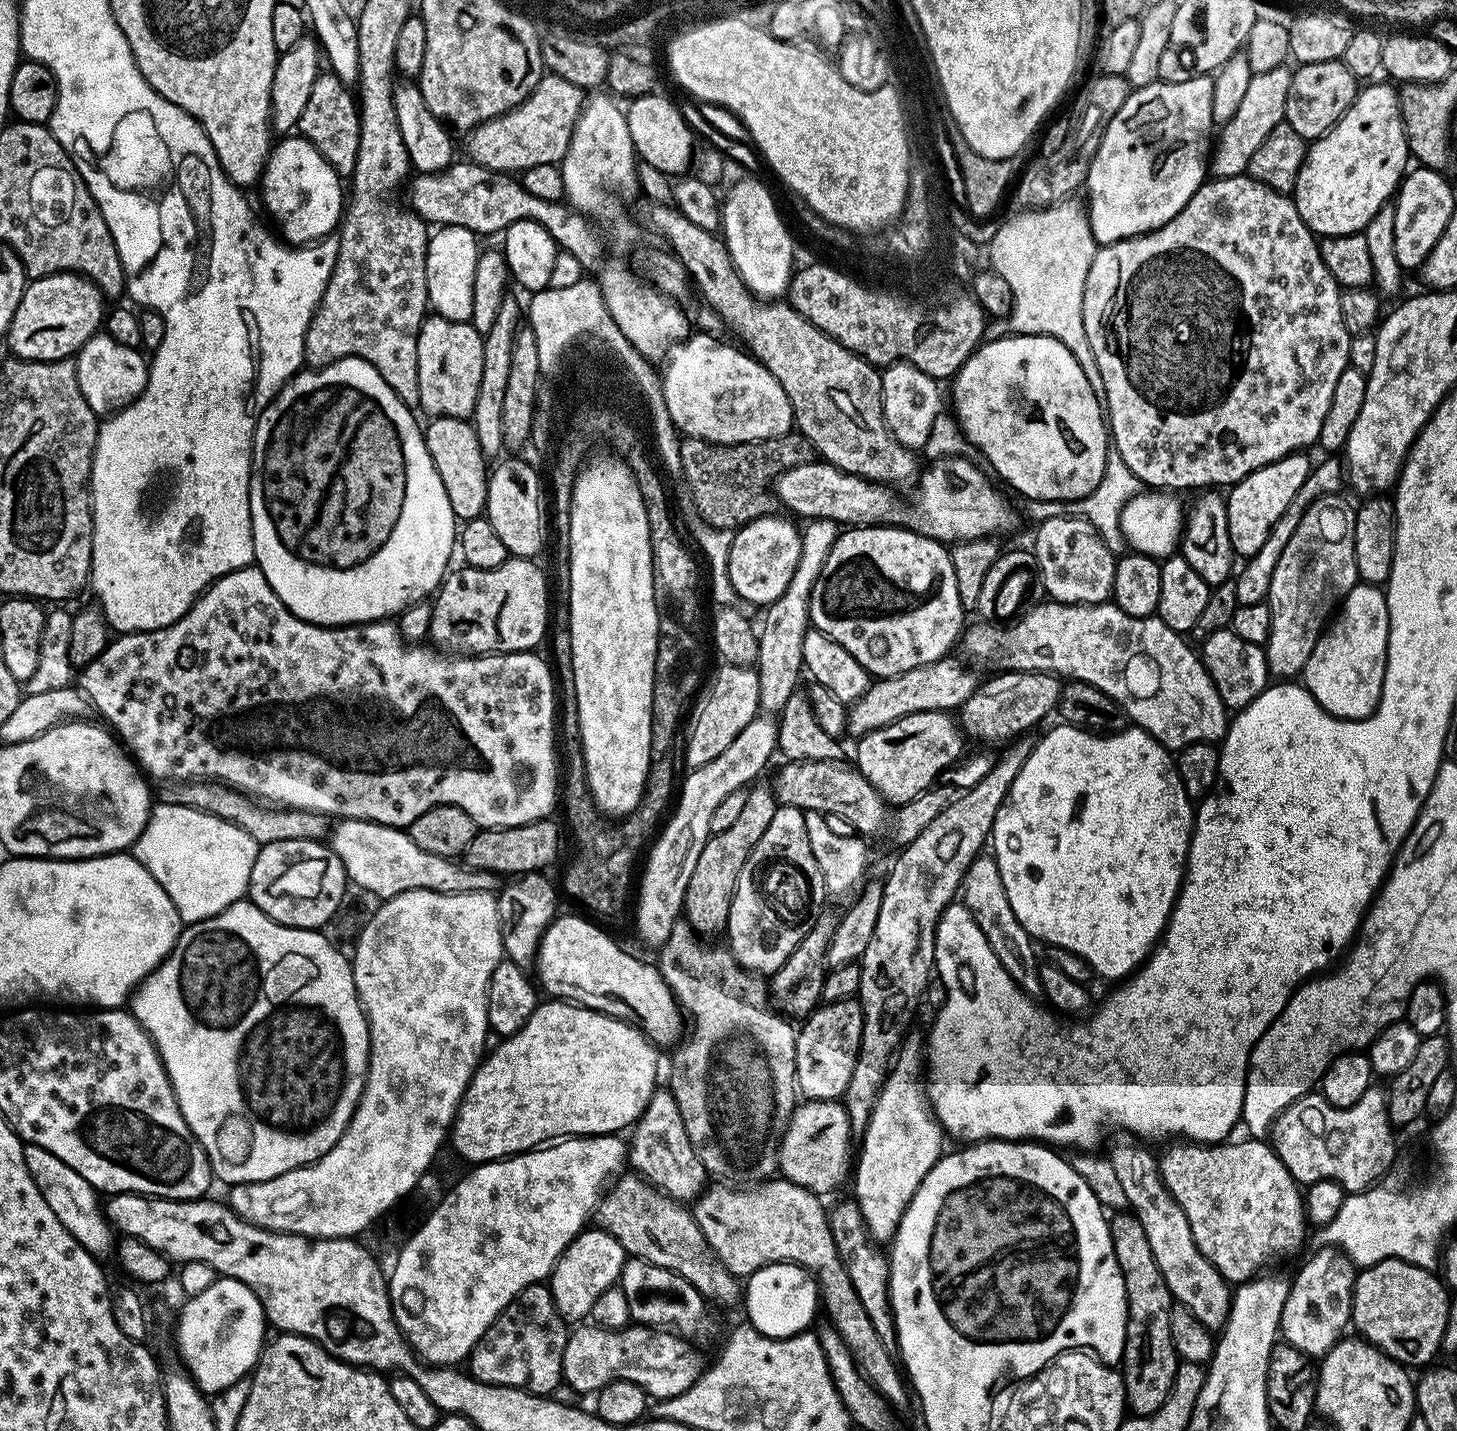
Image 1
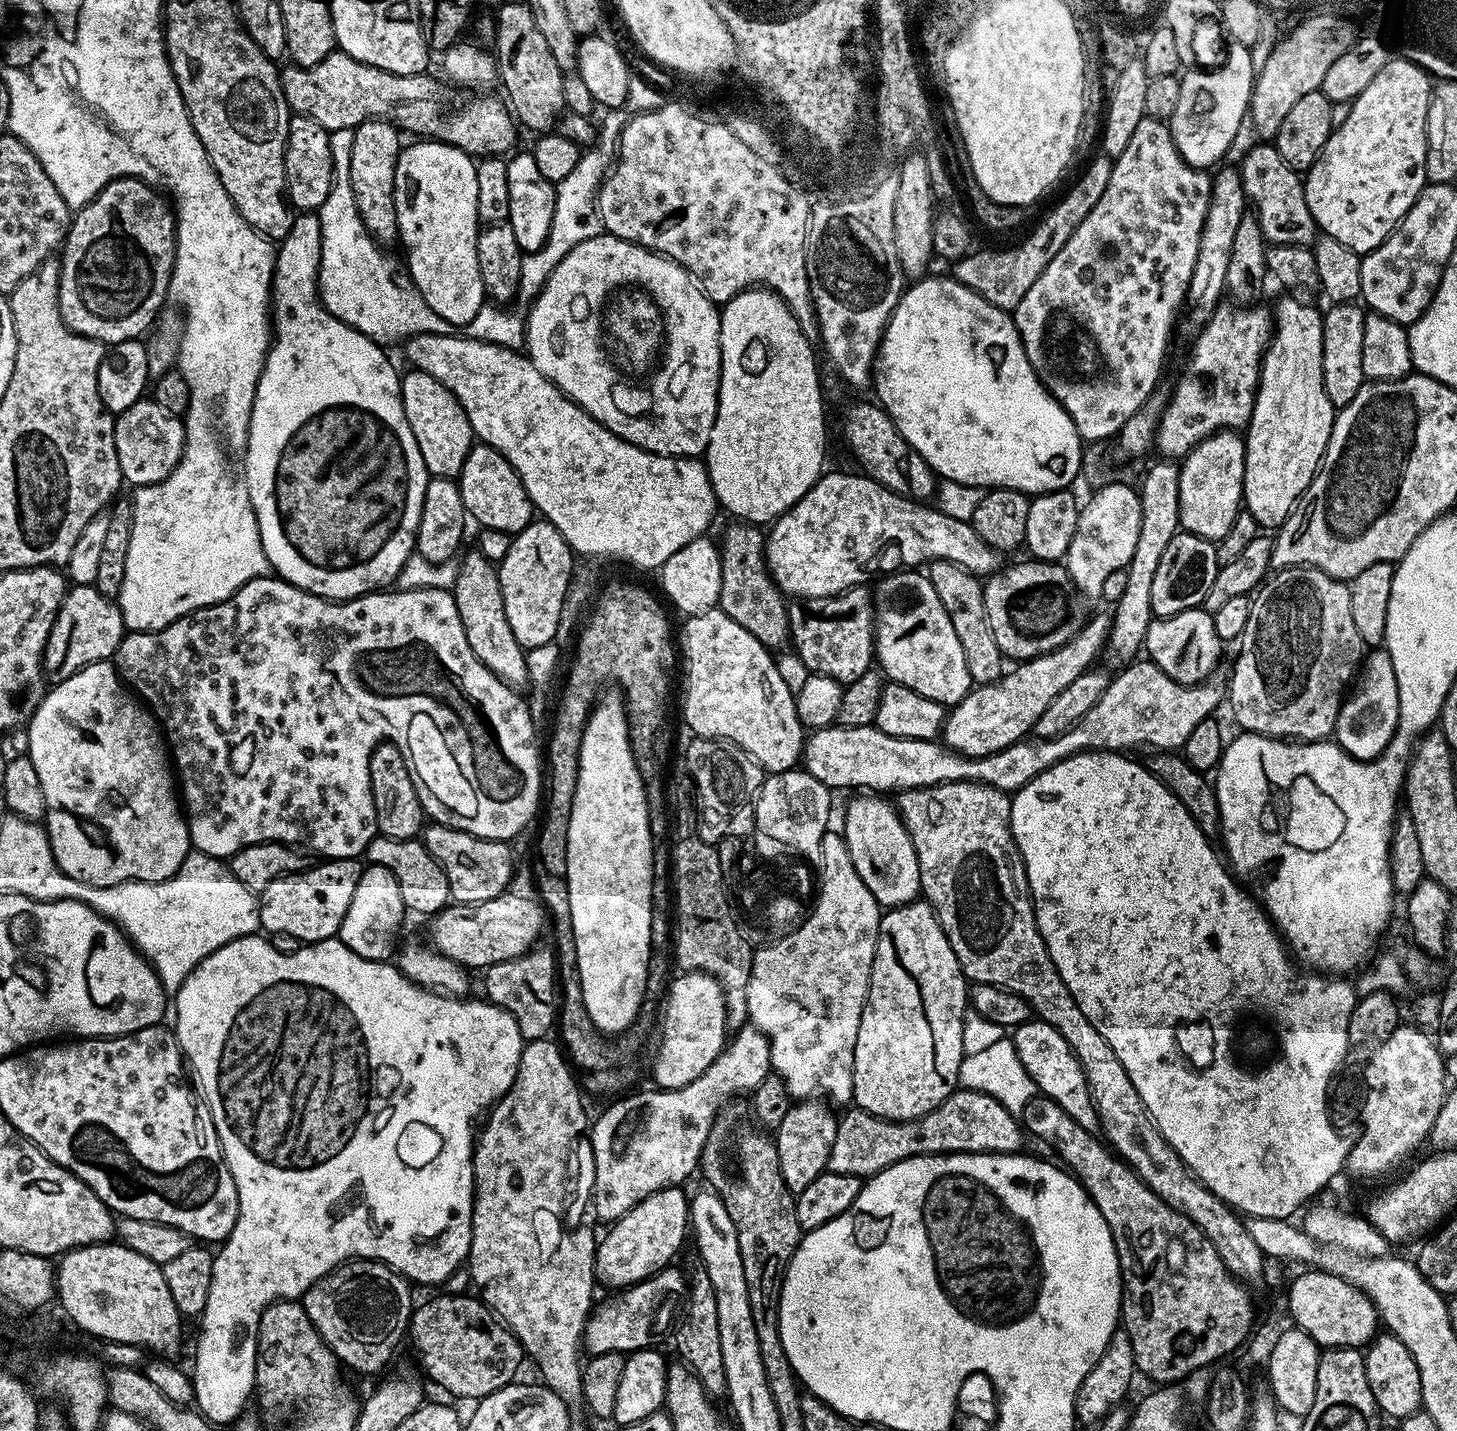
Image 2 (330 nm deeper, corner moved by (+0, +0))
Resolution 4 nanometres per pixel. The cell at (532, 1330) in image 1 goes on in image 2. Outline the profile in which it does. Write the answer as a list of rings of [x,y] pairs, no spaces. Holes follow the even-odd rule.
[[[436,1296],[413,1311],[408,1322],[407,1339],[412,1339],[412,1348],[424,1367],[424,1372],[440,1388],[445,1388],[452,1396],[465,1396],[471,1402],[479,1402],[483,1396],[505,1388],[517,1379],[516,1371],[526,1360],[520,1339],[511,1332],[507,1324],[501,1322],[496,1313],[483,1300],[472,1296]]]

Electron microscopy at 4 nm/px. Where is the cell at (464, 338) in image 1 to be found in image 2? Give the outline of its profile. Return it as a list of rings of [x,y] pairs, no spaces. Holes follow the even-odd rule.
[[[367,120],[354,130],[354,142],[350,146],[350,190],[354,190],[354,202],[373,240],[381,246],[396,244],[400,235],[398,210],[394,198],[394,174],[402,147],[401,129],[388,120]]]

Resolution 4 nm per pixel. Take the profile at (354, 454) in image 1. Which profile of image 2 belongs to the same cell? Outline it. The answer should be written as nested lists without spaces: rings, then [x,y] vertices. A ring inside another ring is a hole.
[[[300,212],[293,215],[290,234],[279,241],[276,253],[276,271],[272,274],[272,298],[270,301],[270,320],[274,325],[274,339],[264,359],[264,369],[256,387],[256,397],[252,407],[252,417],[248,427],[248,442],[244,456],[243,483],[248,489],[248,501],[258,522],[262,538],[262,550],[266,550],[271,571],[288,584],[298,586],[315,596],[326,600],[354,600],[368,592],[384,590],[395,581],[404,563],[414,555],[416,531],[422,514],[422,498],[429,482],[428,467],[422,462],[422,450],[414,442],[414,430],[406,422],[404,403],[400,397],[401,373],[396,373],[394,365],[388,361],[383,347],[375,344],[369,336],[364,336],[348,324],[326,311],[320,302],[318,281],[320,279],[320,255],[322,254],[322,226],[316,212]]]

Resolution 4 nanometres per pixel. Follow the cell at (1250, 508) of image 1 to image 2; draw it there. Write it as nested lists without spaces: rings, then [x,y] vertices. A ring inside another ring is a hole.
[[[1284,300],[1274,308],[1274,331],[1260,362],[1260,385],[1252,417],[1248,420],[1244,442],[1244,498],[1243,507],[1264,530],[1276,530],[1287,520],[1292,509],[1316,477],[1324,451],[1332,433],[1334,409],[1326,398],[1322,382],[1322,330],[1324,318],[1321,309],[1300,300]]]

